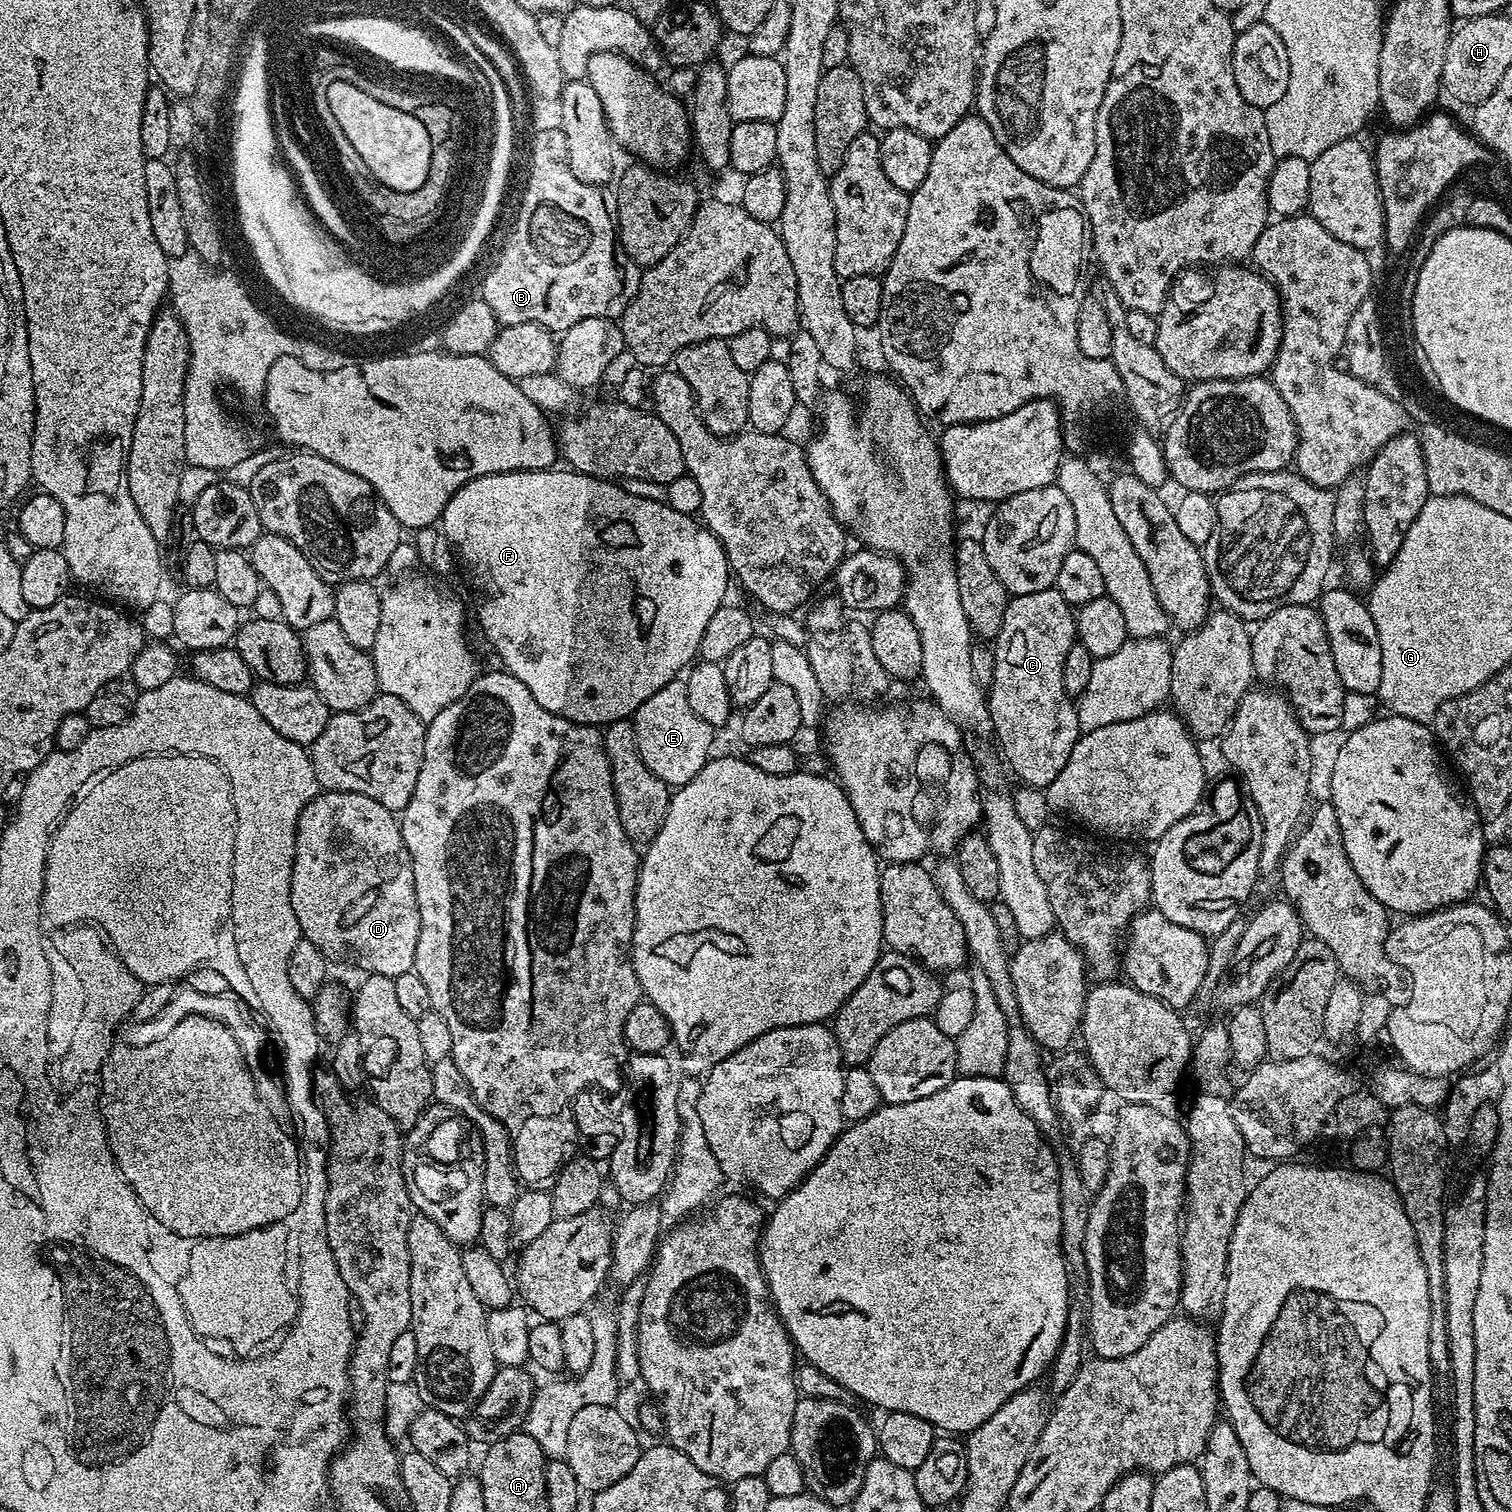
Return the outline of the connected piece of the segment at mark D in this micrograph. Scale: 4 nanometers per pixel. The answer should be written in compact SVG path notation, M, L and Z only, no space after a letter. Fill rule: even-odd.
M321 791L302 810L296 826L296 841L294 842L294 866L290 874L290 906L294 906L294 918L298 918L300 935L305 940L314 942L318 950L329 962L336 960L340 964L353 964L361 968L361 973L371 974L377 972L383 976L396 977L413 971L418 950L418 934L420 933L420 915L418 914L418 898L414 890L414 870L410 862L410 854L406 850L406 842L400 836L400 822L397 813L386 810L374 798L365 794L354 792L329 792Z

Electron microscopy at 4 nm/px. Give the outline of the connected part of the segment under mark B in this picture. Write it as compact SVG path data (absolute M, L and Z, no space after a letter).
M558 126L539 129L534 138L534 147L535 156L533 156L532 161L531 185L528 187L527 199L524 200L524 208L520 214L519 225L516 227L515 235L512 236L510 243L508 243L507 251L504 251L503 260L500 260L500 266L489 277L487 295L483 300L486 302L486 306L490 306L490 310L494 310L494 318L497 325L534 322L535 324L541 324L541 326L547 328L553 334L564 333L567 328L574 326L574 322L582 322L582 318L616 320L626 310L626 306L630 301L636 297L642 268L634 263L624 251L621 251L618 202L616 201L615 191L603 184L587 184L586 182L578 182L578 178L574 178L574 170L570 170L570 158L566 154L566 134L562 134L562 130Z

